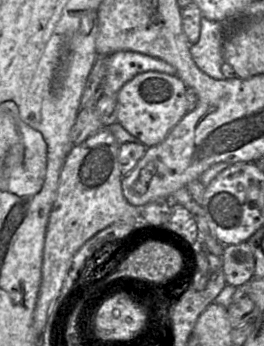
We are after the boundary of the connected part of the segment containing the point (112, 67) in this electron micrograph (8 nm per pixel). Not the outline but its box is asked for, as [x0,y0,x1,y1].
[103,51,176,96]

